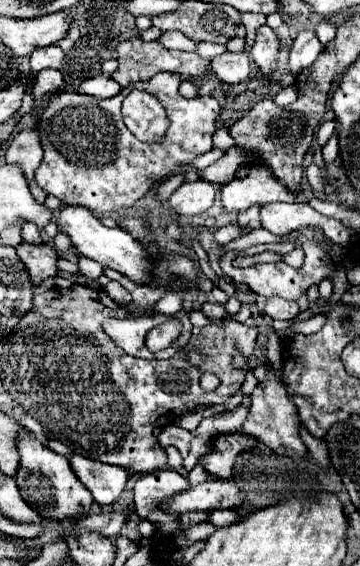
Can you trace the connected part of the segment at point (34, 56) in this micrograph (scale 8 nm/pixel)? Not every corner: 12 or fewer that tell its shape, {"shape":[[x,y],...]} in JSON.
{"shape":[[46,46],[30,54],[34,77],[44,68],[60,68],[64,52]]}

